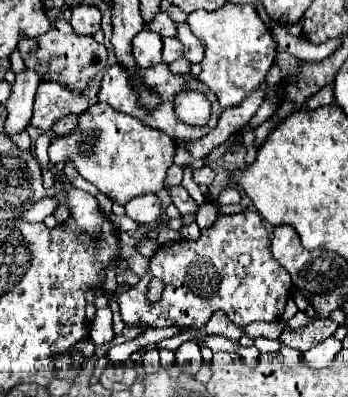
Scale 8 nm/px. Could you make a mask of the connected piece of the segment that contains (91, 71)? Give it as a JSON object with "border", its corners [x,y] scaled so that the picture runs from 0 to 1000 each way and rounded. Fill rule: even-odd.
{"border":[[[161,45],[144,60],[144,76],[132,86],[109,96],[63,96],[52,111],[52,126],[75,166],[103,176],[121,202],[149,202],[195,222],[213,222],[224,232],[247,227],[253,207],[264,207],[305,171],[305,151],[310,151],[305,116],[282,111],[264,91],[224,91],[201,71],[201,55],[178,45]]]}

